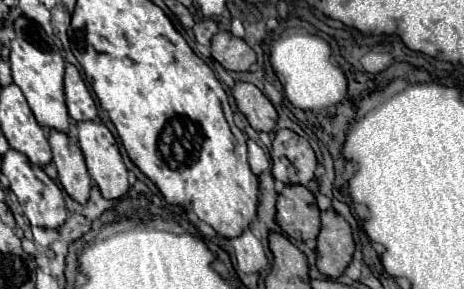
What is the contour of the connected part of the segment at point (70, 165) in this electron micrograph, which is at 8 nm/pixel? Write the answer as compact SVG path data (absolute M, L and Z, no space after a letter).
M51 130L49 144L53 150L53 164L57 166L61 186L75 202L87 204L91 192L91 178L81 148L71 136L61 134L57 130Z

